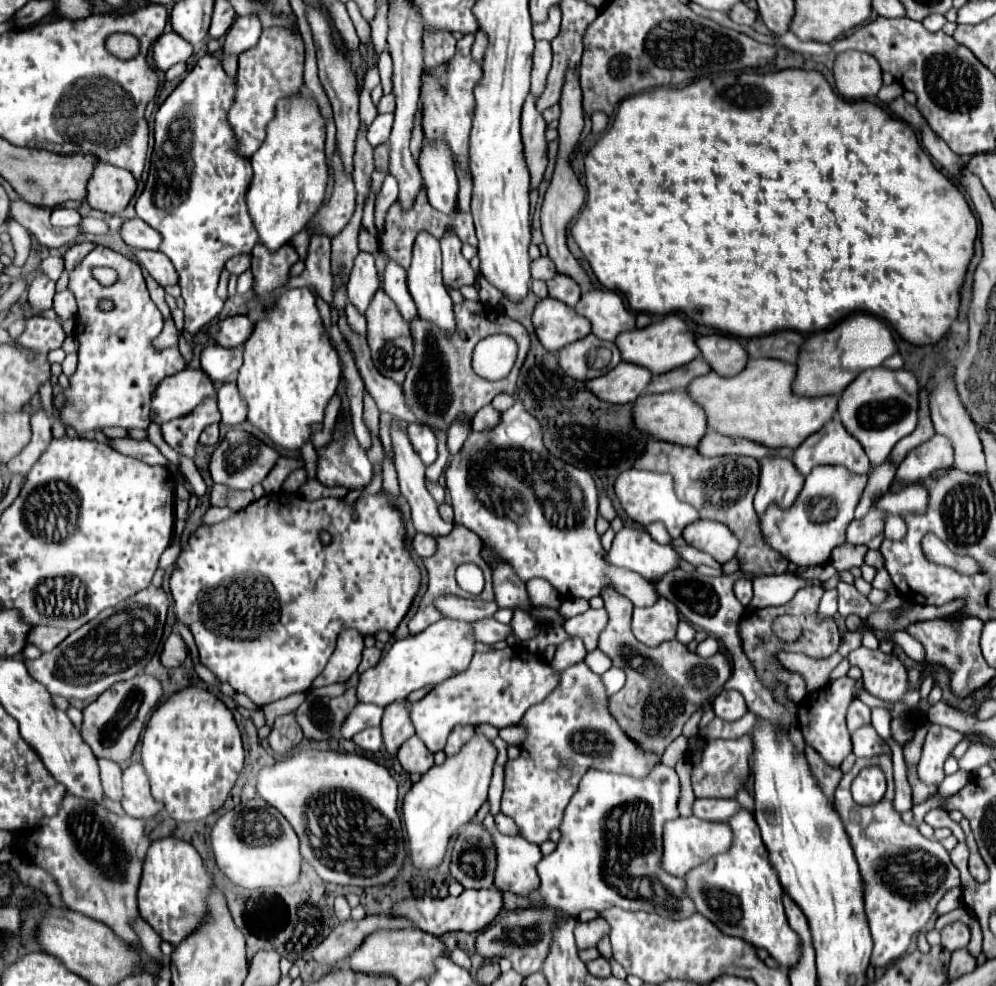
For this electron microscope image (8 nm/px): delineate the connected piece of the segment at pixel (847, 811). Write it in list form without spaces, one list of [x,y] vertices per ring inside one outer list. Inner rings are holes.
[[[880,754],[870,758],[856,758],[854,768],[842,776],[838,784],[838,802],[834,792],[834,806],[846,826],[854,854],[860,866],[860,874],[866,886],[866,916],[874,938],[874,950],[870,958],[872,968],[884,968],[900,960],[916,936],[924,930],[926,920],[936,912],[936,904],[948,888],[948,852],[936,840],[924,838],[916,826],[906,824],[892,806],[894,800],[894,778],[892,778],[892,756]],[[870,764],[878,764],[888,782],[888,790],[878,804],[860,806],[850,796],[850,784],[856,774]]]

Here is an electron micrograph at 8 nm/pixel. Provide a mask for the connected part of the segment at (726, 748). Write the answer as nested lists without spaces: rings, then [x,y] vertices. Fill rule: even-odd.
[[[750,734],[742,736],[740,740],[712,740],[712,742],[708,742],[708,746],[702,752],[702,760],[692,768],[692,788],[694,788],[696,798],[734,798],[736,790],[746,784],[746,778],[750,772],[750,766],[748,766],[750,756],[752,756]]]

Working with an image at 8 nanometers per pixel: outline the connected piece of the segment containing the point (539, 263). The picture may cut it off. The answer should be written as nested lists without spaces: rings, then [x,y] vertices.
[[[540,256],[538,260],[532,262],[532,278],[534,280],[544,280],[546,282],[546,280],[554,278],[554,274],[556,274],[556,266],[550,258]]]

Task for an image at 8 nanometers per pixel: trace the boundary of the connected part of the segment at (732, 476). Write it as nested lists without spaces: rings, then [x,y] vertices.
[[[650,440],[650,444],[646,446],[646,452],[640,456],[640,460],[634,464],[634,468],[672,474],[676,496],[680,500],[692,504],[700,512],[700,518],[718,520],[718,522],[726,524],[732,530],[732,534],[740,540],[738,558],[742,562],[744,572],[752,572],[754,576],[768,576],[768,574],[784,574],[786,572],[786,568],[788,568],[786,558],[782,558],[782,554],[778,554],[778,552],[770,550],[770,546],[766,546],[766,540],[764,540],[762,530],[760,530],[758,514],[754,512],[754,506],[752,506],[752,498],[754,498],[754,492],[758,488],[758,480],[760,480],[760,464],[758,464],[758,460],[754,460],[750,456],[734,456],[734,454],[732,456],[706,458],[706,456],[698,454],[696,448],[690,448],[690,446],[680,446],[680,444],[662,442],[662,440]]]

